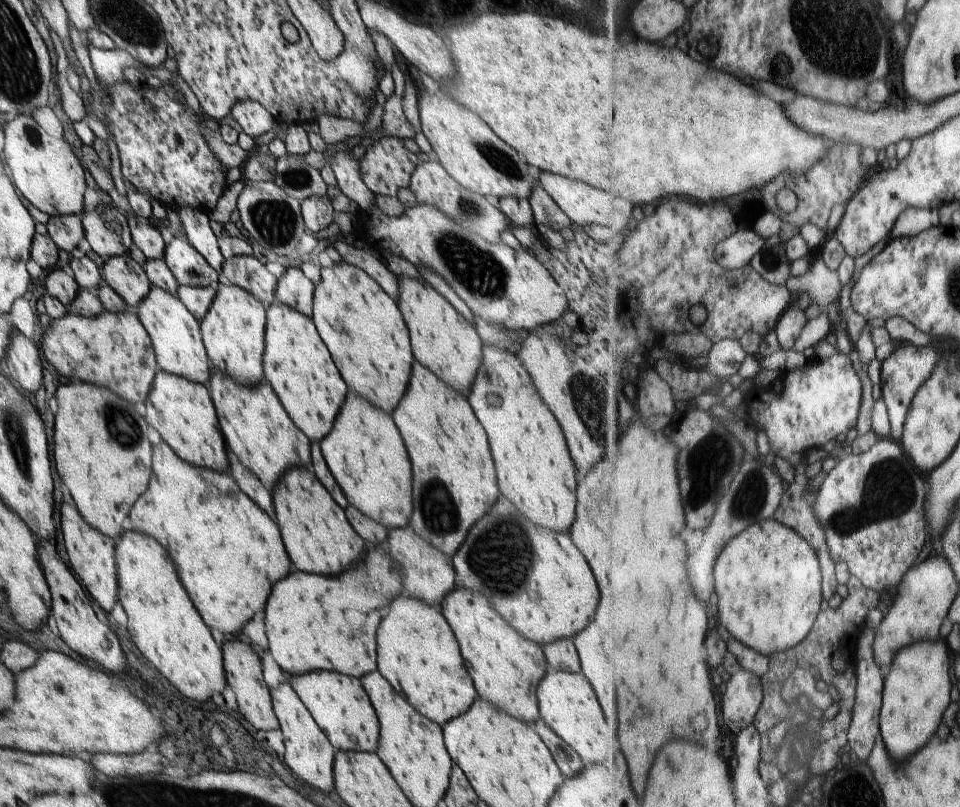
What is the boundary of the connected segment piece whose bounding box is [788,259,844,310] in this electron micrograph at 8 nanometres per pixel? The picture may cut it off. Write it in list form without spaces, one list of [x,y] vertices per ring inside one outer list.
[[[822,259],[805,275],[793,276],[788,281],[788,286],[796,297],[808,292],[814,303],[818,303],[824,310],[827,310],[832,302],[838,304],[838,300],[842,298],[844,282],[842,282],[839,270],[834,270],[828,262]]]

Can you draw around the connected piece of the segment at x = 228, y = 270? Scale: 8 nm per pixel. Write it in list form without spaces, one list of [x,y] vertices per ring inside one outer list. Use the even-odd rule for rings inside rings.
[[[234,255],[225,259],[220,272],[231,284],[240,286],[258,298],[265,309],[276,302],[277,278],[254,255]]]

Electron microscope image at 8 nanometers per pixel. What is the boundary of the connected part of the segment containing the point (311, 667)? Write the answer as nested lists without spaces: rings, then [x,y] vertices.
[[[376,546],[364,564],[340,576],[292,572],[276,582],[263,610],[270,654],[286,676],[330,671],[360,679],[377,670],[374,634],[382,604],[388,606],[404,592],[400,568],[388,551]]]

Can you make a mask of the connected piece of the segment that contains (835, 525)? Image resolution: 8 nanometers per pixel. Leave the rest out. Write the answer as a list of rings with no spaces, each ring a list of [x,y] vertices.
[[[883,438],[878,446],[861,455],[849,452],[828,474],[816,503],[816,512],[828,530],[834,558],[848,562],[853,574],[874,590],[883,593],[890,588],[898,589],[918,562],[932,534],[931,489],[926,482],[926,472],[897,439]]]

